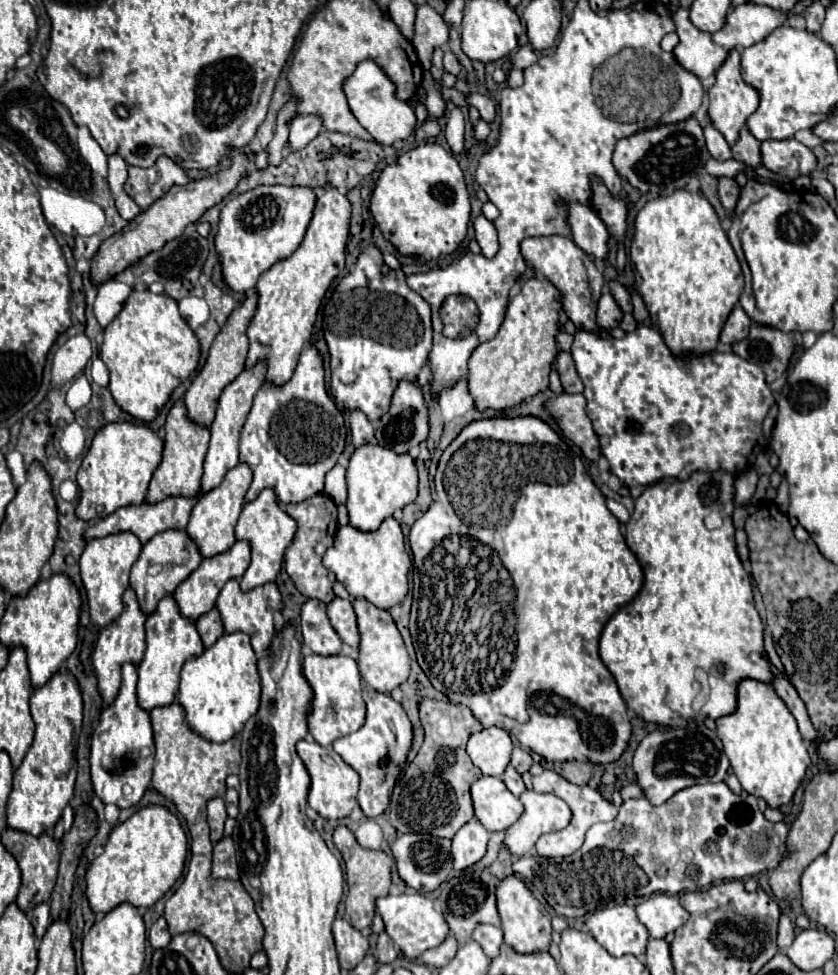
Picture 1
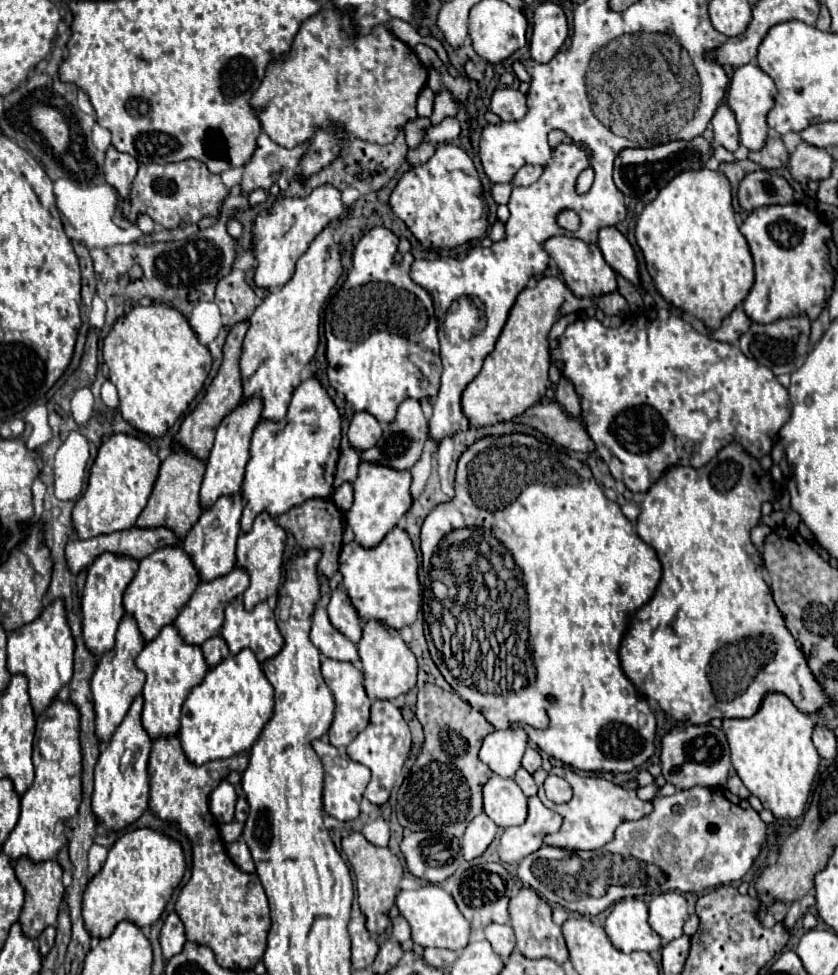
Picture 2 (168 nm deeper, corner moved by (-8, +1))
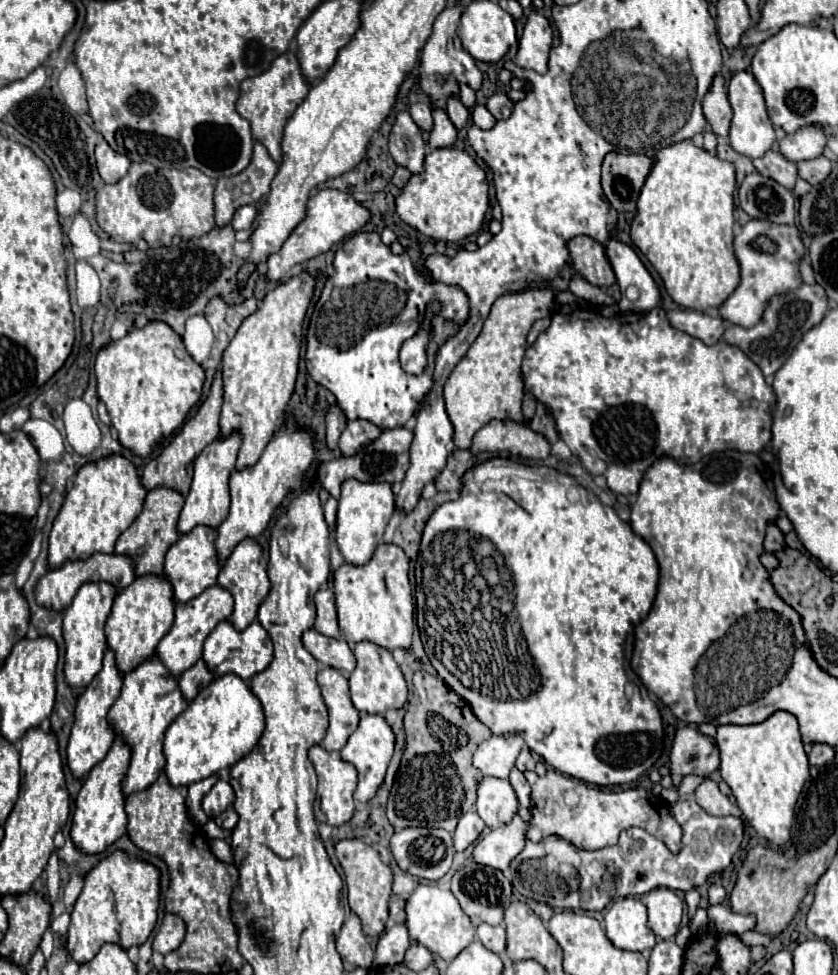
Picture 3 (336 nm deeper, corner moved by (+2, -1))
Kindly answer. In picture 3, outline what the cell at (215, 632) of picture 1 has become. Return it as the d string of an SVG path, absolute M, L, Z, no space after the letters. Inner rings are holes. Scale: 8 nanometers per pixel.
M198 660L190 670L186 670L180 680L178 680L178 686L180 686L180 692L182 696L190 702L198 696L200 690L204 690L210 682L214 680L214 674L206 668L204 660Z

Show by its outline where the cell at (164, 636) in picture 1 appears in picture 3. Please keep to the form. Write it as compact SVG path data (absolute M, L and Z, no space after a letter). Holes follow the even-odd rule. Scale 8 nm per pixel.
M152 656L146 662L142 662L136 670L124 676L124 686L114 702L108 724L112 726L114 734L120 736L124 744L130 746L130 766L122 778L122 794L128 796L132 792L146 790L150 784L156 782L158 774L164 768L164 754L162 754L162 742L166 728L186 710L188 702L182 698L178 690L176 678L168 674L168 670L162 666L162 662Z

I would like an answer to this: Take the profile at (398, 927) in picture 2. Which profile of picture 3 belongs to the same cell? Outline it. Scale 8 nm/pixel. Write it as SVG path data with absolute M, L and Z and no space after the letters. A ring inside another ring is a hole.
M394 898L390 902L390 918L392 918L392 922L404 922L406 920L404 906L406 906L406 900L402 900L402 898Z

